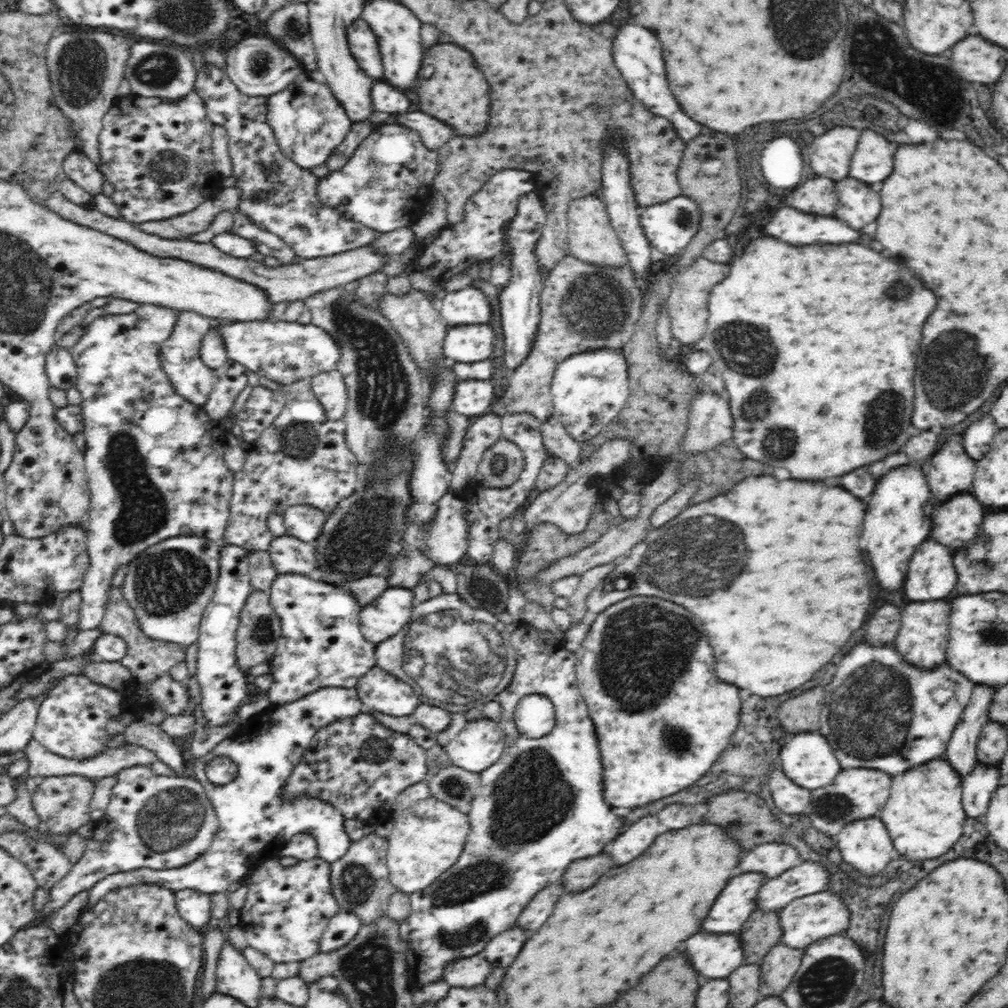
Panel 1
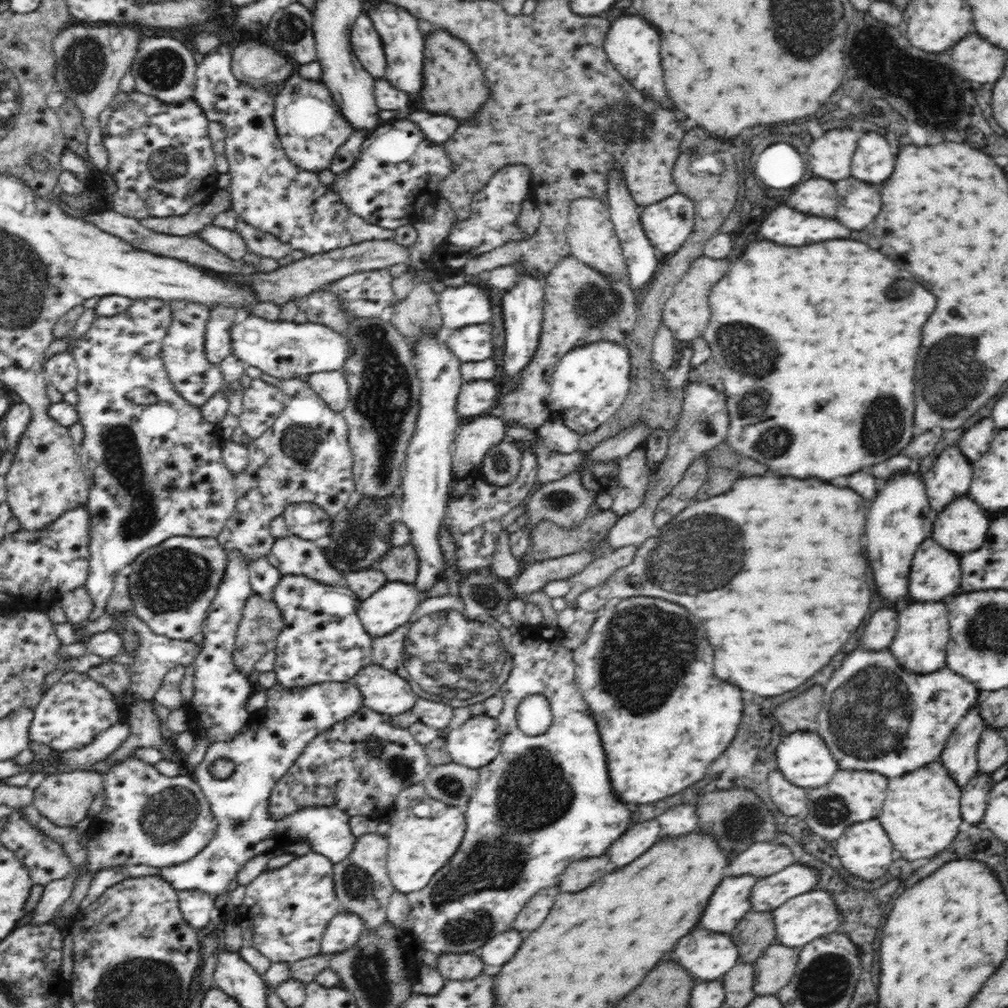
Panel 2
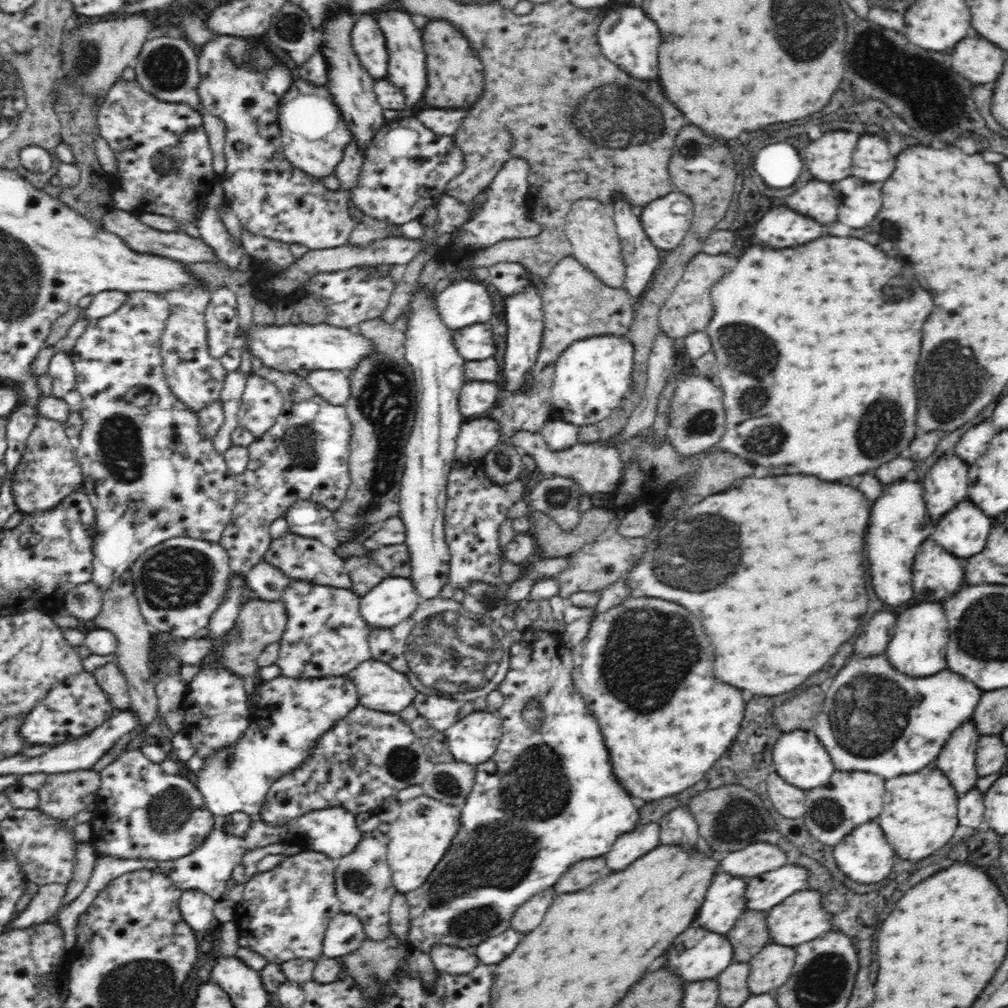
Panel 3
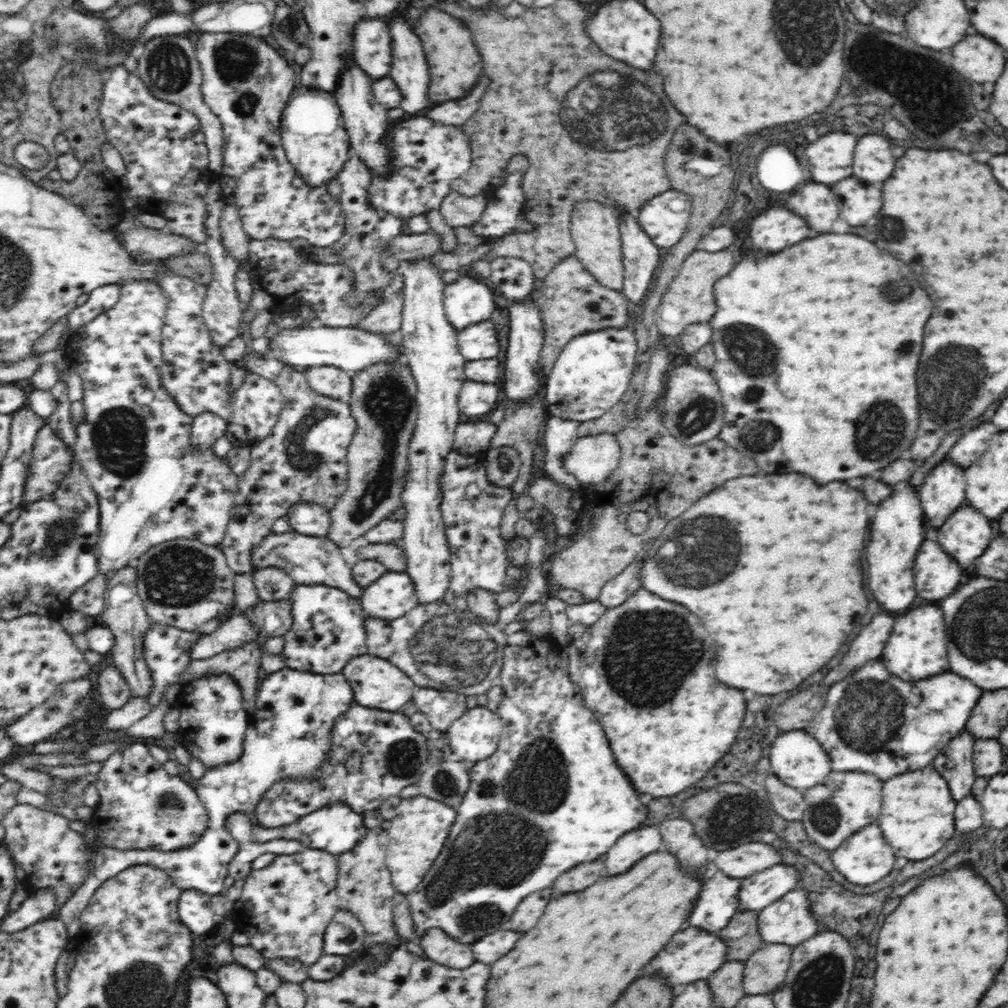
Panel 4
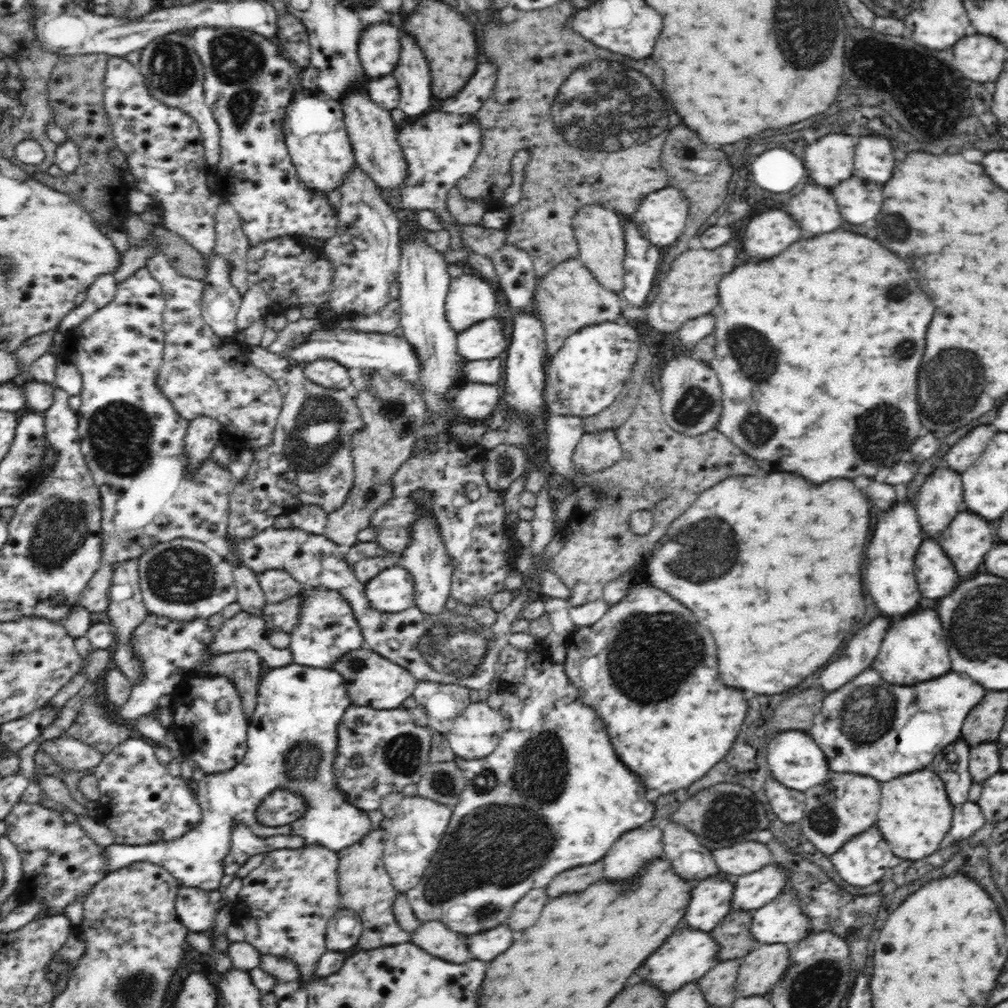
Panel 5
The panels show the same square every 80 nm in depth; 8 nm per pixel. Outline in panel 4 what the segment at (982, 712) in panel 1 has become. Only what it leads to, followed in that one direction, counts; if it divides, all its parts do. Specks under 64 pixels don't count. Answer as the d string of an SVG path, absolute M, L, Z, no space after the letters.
M961 730L961 734L952 738L930 765L946 778L954 800L962 800L968 796L976 780L972 764L974 742L976 737L968 734L968 730Z

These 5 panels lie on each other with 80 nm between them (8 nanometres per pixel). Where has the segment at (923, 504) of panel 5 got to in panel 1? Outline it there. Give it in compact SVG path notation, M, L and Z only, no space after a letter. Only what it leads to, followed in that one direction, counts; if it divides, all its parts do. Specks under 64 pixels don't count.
M950 436L944 442L931 455L930 468L925 476L930 494L936 496L938 502L948 500L956 492L971 490L976 470L974 460L964 452L960 436Z

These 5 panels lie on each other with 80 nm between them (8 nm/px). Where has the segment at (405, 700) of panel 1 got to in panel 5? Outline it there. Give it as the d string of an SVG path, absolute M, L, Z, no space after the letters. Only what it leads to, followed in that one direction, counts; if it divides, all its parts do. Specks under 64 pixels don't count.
M366 646L346 652L332 668L346 681L346 692L350 695L351 704L358 706L393 710L399 708L408 696L412 696L416 688L417 680L411 672Z

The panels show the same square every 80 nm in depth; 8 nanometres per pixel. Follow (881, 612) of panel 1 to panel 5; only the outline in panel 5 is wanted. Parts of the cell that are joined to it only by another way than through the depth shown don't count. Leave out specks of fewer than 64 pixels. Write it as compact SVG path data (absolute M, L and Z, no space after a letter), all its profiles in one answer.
M876 618L866 628L862 628L844 648L842 656L828 664L826 670L822 670L820 686L828 692L840 688L842 684L850 682L865 668L871 666L880 650L880 644L890 628L888 618Z

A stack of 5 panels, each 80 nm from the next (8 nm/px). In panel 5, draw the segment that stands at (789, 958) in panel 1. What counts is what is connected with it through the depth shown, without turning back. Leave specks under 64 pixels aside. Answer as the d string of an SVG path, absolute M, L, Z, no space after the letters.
M782 943L759 944L740 960L735 991L737 996L767 995L788 968L789 949Z

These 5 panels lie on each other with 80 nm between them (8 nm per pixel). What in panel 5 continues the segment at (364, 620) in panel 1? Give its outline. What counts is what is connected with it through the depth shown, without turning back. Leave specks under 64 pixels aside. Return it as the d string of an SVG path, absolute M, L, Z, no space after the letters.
M388 566L370 578L365 593L378 612L402 612L415 605L412 575L400 566Z

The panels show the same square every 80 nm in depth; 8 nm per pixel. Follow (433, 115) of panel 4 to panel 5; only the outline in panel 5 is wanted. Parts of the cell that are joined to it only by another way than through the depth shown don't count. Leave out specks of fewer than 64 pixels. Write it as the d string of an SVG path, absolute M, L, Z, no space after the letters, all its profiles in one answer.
M486 60L479 63L466 86L453 97L442 101L439 110L449 114L474 114L488 100L496 84L497 68Z

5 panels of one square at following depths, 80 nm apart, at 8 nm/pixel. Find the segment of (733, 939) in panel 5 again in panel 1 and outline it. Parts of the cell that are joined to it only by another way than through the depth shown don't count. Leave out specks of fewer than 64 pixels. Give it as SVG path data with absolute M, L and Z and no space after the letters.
M756 908L737 934L744 951L744 962L759 964L776 944L781 943L782 927L778 911Z

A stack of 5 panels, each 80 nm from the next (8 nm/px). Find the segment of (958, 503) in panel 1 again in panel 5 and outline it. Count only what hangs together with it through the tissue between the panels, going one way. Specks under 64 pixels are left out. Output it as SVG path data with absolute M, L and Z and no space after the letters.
M960 512L938 538L960 576L976 572L984 554L994 546L994 530L988 520L972 512Z

